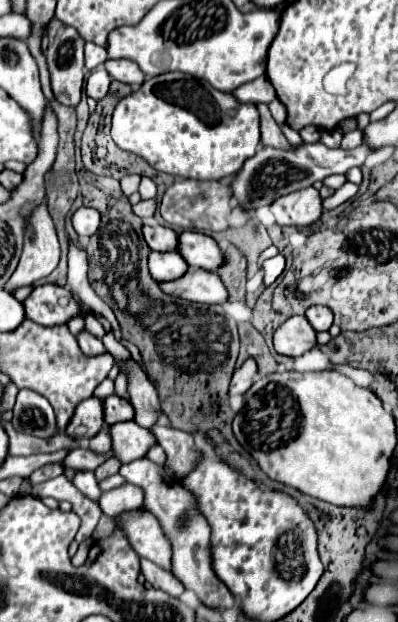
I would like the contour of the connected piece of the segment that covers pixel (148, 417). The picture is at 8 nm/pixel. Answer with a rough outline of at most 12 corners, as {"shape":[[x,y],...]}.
{"shape":[[134,360],[128,392],[134,422],[152,428],[160,418],[158,392]]}

